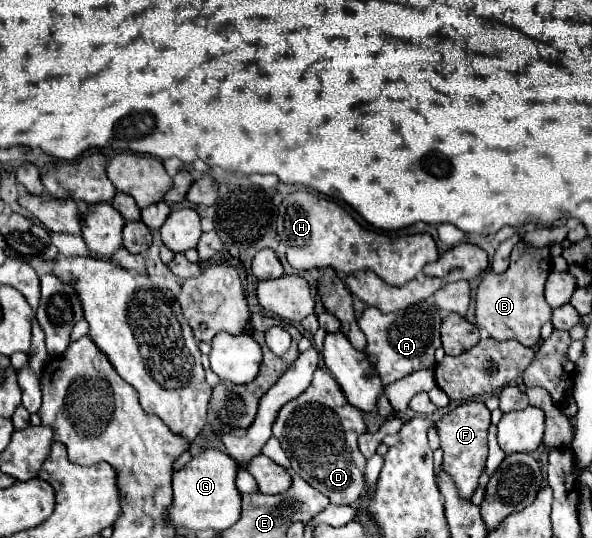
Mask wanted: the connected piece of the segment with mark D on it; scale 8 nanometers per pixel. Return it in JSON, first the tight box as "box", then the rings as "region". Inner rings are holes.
{"box":[272,369,366,505],"region":[[[316,369],[310,387],[296,399],[288,401],[272,425],[272,435],[290,457],[292,469],[314,489],[322,491],[330,503],[338,505],[354,503],[366,489],[362,475],[366,459],[356,443],[364,431],[364,413],[346,401],[338,383],[326,369]],[[318,449],[322,449],[322,453],[318,453]]]}

